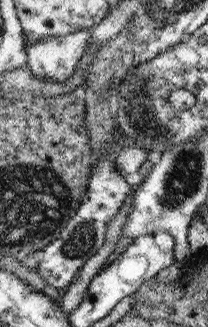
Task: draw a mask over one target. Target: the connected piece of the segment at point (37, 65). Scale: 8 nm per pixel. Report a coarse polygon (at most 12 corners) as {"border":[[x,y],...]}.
{"border":[[92,27],[24,42],[31,74],[68,80]]}

